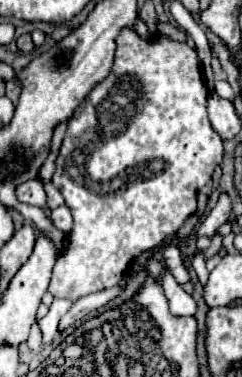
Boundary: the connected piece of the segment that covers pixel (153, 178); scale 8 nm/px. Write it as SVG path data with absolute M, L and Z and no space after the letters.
M127 28L121 30L121 34L117 38L117 52L115 52L113 70L101 84L97 84L87 94L87 98L73 112L65 140L63 140L63 146L61 146L61 152L59 152L59 158L57 158L57 168L55 168L55 174L53 174L53 184L59 188L59 192L65 198L65 204L69 206L69 210L73 214L73 230L69 232L67 244L63 246L63 250L57 256L57 262L55 262L55 268L53 268L53 278L51 278L51 284L49 284L49 292L55 298L65 298L65 300L77 302L83 296L89 296L93 292L101 292L105 288L117 286L119 280L123 278L123 274L127 272L129 262L135 256L163 244L171 234L175 234L179 230L179 226L185 222L185 218L195 212L199 188L207 184L207 180L213 174L213 168L223 158L223 140L215 132L215 128L211 126L209 116L207 116L207 108L205 108L207 96L209 96L209 90L203 82L203 74L201 74L201 68L199 68L199 58L197 58L195 48L191 48L189 44L183 44L183 42L169 40L167 36L161 36L161 34L155 40L145 42L133 30L127 30Z

